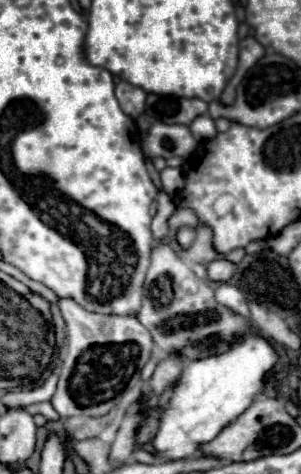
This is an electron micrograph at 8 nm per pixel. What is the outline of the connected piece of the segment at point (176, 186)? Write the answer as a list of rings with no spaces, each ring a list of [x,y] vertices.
[[[166,167],[166,169],[160,173],[160,177],[162,177],[162,187],[164,187],[164,191],[166,191],[170,197],[174,197],[176,191],[180,191],[180,189],[184,187],[184,177],[182,177],[182,171],[180,171],[180,169]]]

